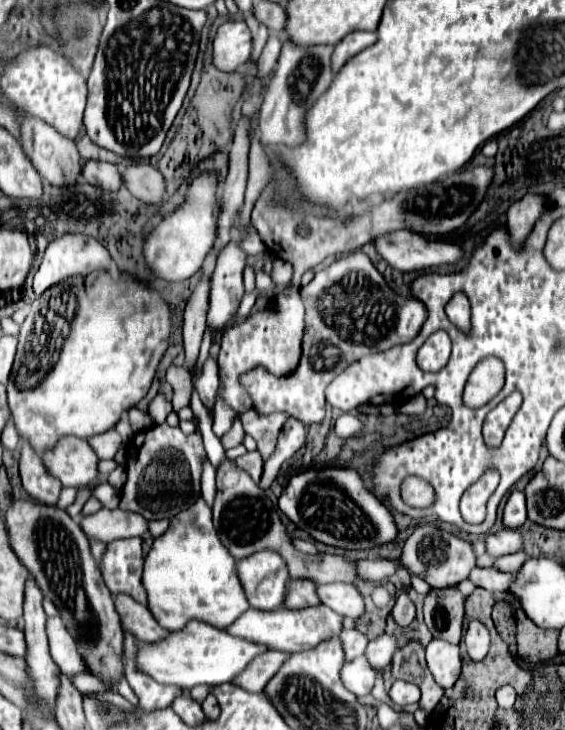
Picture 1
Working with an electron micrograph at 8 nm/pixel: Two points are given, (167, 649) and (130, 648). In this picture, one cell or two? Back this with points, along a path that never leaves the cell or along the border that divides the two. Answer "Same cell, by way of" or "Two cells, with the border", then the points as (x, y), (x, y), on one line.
Two cells, with the border (141, 643), (135, 657), (137, 671), (146, 674), (146, 676), (160, 684), (178, 686), (183, 693)

